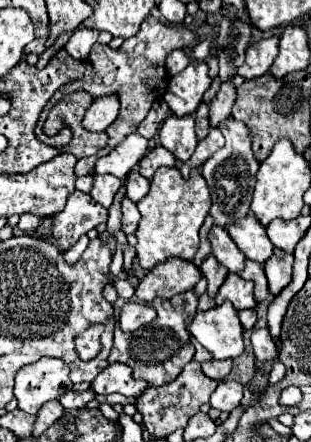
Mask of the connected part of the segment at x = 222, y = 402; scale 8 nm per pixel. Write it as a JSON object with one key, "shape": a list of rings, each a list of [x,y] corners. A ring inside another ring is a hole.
{"shape":[[[221,381],[219,389],[213,391],[209,405],[219,409],[219,411],[231,413],[241,403],[243,391],[245,391],[245,387],[241,383],[237,383],[237,381]]]}

